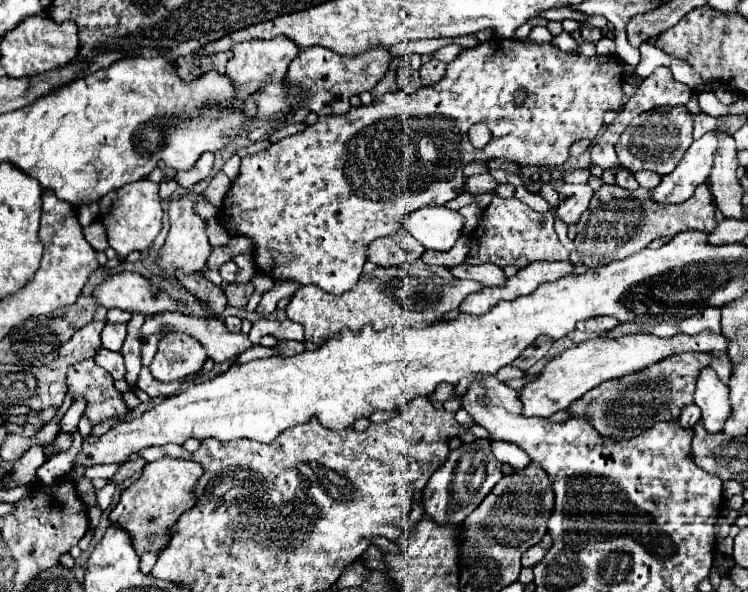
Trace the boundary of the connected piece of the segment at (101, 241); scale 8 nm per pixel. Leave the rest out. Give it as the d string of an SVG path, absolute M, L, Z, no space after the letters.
M92 222L90 226L82 228L86 242L96 250L96 252L104 252L108 248L108 240L106 240L106 230L100 222Z

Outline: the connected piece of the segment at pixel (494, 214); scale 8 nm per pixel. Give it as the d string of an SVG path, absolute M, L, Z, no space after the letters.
M494 196L492 204L484 210L478 228L472 232L466 264L492 262L500 268L510 264L524 268L534 260L560 260L560 240L554 230L554 214L536 212L518 198Z

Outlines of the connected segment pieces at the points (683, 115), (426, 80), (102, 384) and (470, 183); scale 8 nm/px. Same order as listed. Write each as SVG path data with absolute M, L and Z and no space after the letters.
M674 106L666 110L650 110L642 116L636 116L632 124L620 134L616 142L616 154L624 168L630 168L632 172L638 170L650 170L660 176L670 174L686 150L692 144L692 114L686 110L686 106Z
M436 58L428 60L428 62L422 64L422 68L420 68L422 86L432 86L432 84L440 82L444 74L446 74L446 64L444 64L444 62L440 62L440 60L436 60Z
M82 360L70 368L68 390L74 398L84 396L88 400L84 412L92 424L112 416L118 416L120 420L128 416L128 406L124 404L122 394L114 388L112 376L94 360Z
M480 174L480 176L470 176L466 178L466 192L470 194L484 194L484 192L494 192L496 180L490 174Z

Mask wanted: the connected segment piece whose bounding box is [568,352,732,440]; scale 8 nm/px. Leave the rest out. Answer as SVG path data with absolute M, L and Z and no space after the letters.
M680 352L668 356L658 364L650 364L638 372L626 374L618 380L608 380L598 388L592 388L582 398L570 404L568 412L572 418L582 418L604 436L616 440L628 440L640 436L644 430L652 428L656 422L674 422L680 416L680 410L692 402L696 380L704 368L712 368L716 376L728 386L732 376L730 356L714 356L704 352Z

